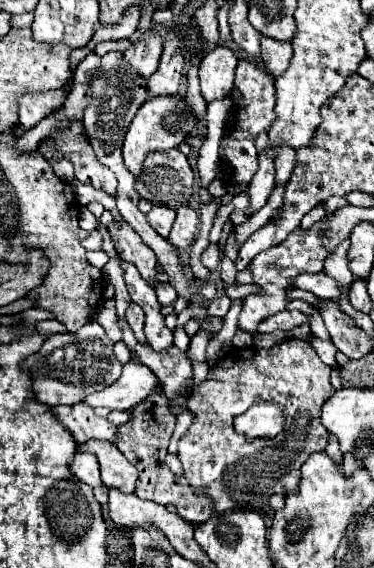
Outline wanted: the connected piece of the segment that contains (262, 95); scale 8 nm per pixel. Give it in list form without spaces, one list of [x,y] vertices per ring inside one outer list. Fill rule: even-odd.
[[[240,60],[238,66],[236,66],[236,86],[240,88],[240,92],[244,96],[246,108],[234,108],[230,112],[230,118],[228,118],[228,124],[226,124],[226,130],[224,130],[224,138],[222,138],[222,144],[220,144],[220,156],[230,160],[234,170],[236,170],[236,174],[234,174],[236,186],[230,188],[230,194],[238,194],[250,184],[252,176],[258,170],[258,152],[254,148],[254,140],[260,132],[268,130],[272,126],[272,122],[276,120],[274,80],[264,70],[260,70],[250,60]]]

